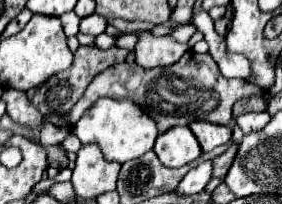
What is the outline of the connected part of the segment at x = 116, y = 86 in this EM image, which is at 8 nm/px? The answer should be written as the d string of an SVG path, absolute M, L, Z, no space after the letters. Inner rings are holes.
M187 51L181 61L169 67L155 67L155 69L143 69L137 63L117 63L103 73L99 73L83 97L77 101L77 105L69 111L69 115L63 115L63 125L73 127L81 115L99 99L99 97L111 97L111 99L131 99L139 103L155 121L159 127L159 133L165 133L167 129L175 125L189 125L191 121L209 121L217 125L229 125L233 115L231 107L235 101L243 97L263 95L265 91L253 83L241 81L241 79L225 79L213 61L213 57L199 55L195 51Z

